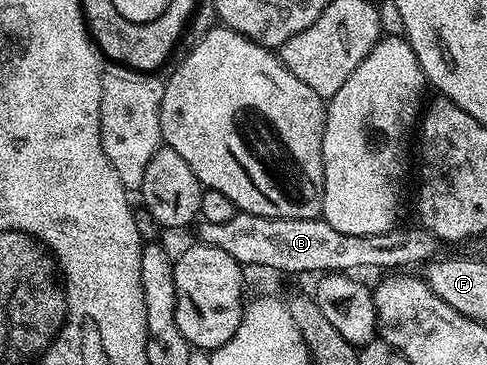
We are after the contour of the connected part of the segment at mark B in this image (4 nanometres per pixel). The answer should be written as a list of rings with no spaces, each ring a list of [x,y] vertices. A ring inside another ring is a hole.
[[[236,212],[233,216],[233,220],[225,221],[221,224],[209,224],[208,222],[200,221],[199,226],[199,238],[198,241],[204,246],[212,246],[213,248],[221,248],[221,252],[229,252],[229,256],[233,256],[233,260],[237,260],[243,266],[247,265],[264,265],[265,268],[275,268],[280,275],[286,276],[286,274],[311,274],[314,270],[318,272],[359,272],[355,270],[383,270],[379,272],[395,272],[400,268],[411,268],[407,266],[415,266],[418,262],[426,263],[429,259],[432,259],[435,255],[435,246],[437,247],[437,239],[428,233],[427,230],[422,228],[414,228],[415,230],[402,230],[402,228],[396,228],[385,232],[384,234],[370,234],[369,236],[353,236],[349,232],[337,232],[337,228],[330,226],[328,222],[324,222],[322,217],[318,218],[266,218],[265,216],[257,216],[256,214],[245,214],[242,212]]]

